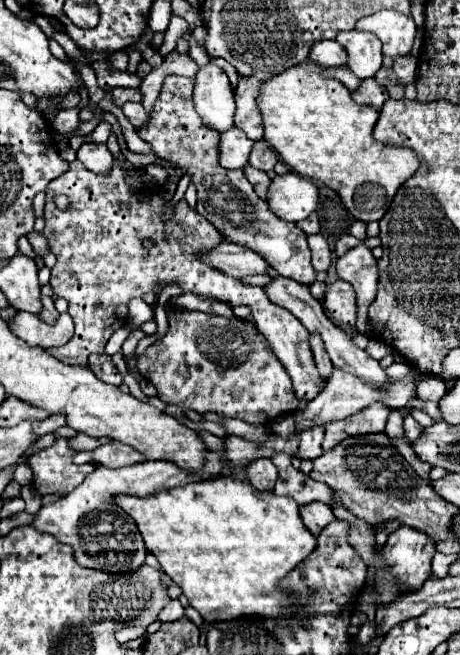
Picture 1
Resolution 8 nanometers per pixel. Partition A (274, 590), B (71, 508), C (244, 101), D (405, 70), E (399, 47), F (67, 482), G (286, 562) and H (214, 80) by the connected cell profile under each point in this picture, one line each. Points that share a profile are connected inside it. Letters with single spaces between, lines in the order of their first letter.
A G
B
C
D
E
F
H

